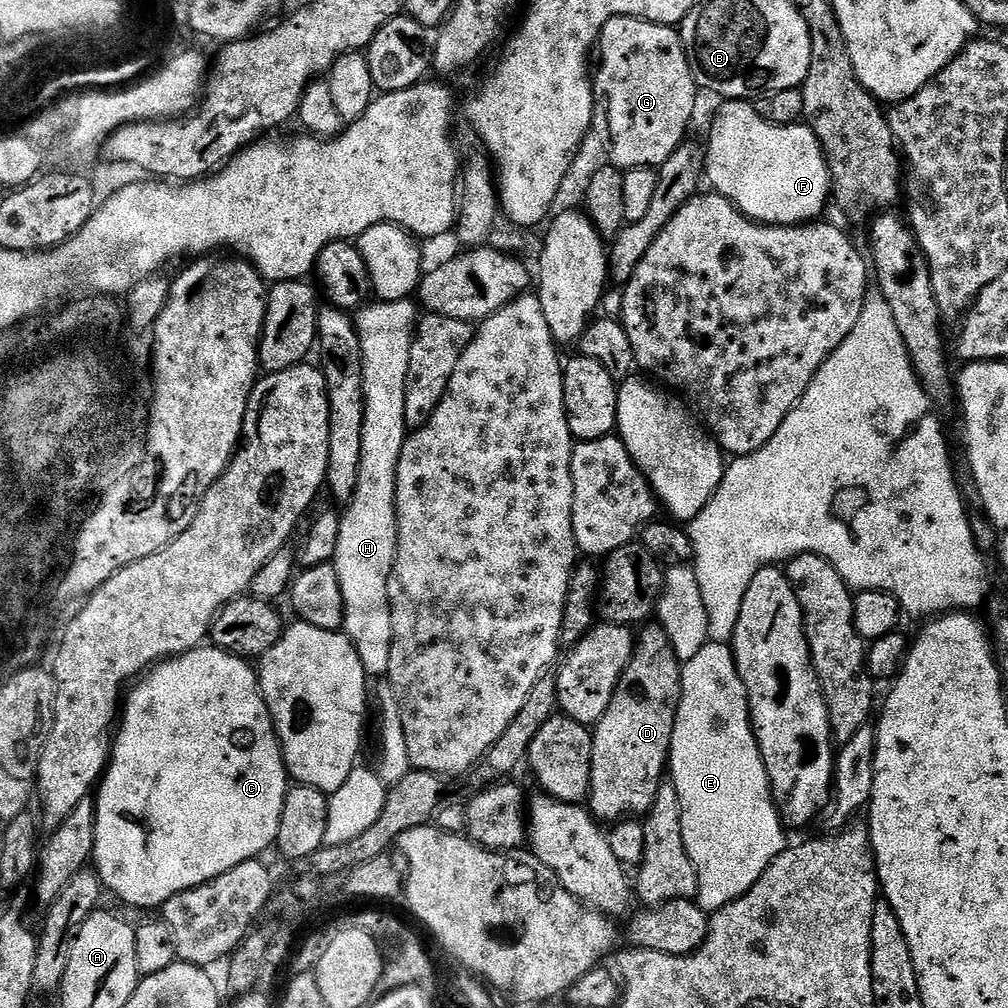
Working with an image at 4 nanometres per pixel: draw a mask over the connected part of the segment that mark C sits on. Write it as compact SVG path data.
M215 646L192 648L180 656L170 656L167 660L152 665L127 689L122 700L122 711L118 716L118 731L110 747L108 767L104 769L98 784L100 793L94 796L96 805L96 841L92 850L94 871L100 876L109 893L113 892L124 904L132 908L159 909L174 894L190 890L226 874L234 866L247 860L263 857L264 851L276 843L279 820L282 818L284 802L290 787L288 768L284 765L284 755L276 727L270 718L270 710L260 692L260 677L247 659Z

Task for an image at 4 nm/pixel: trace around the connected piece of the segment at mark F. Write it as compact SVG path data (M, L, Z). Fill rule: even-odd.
M724 100L721 105L706 143L706 180L716 187L715 195L724 196L758 224L807 224L823 217L824 203L830 200L828 160L811 128L766 122L748 100Z

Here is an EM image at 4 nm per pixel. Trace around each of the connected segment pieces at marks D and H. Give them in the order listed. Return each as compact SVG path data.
M648 622L639 629L638 635L635 637L636 648L632 652L630 662L626 666L626 670L622 674L622 678L618 682L618 686L614 690L614 696L610 698L610 706L606 706L606 714L602 714L602 718L591 729L593 740L593 758L592 769L590 770L589 790L591 795L586 801L586 807L597 821L619 822L625 818L640 818L647 814L653 806L654 798L660 785L665 783L666 769L668 768L668 751L672 749L672 735L674 734L674 722L678 718L678 706L680 705L680 674L682 671L681 660L676 657L673 646L671 646L670 638L667 637L666 630L658 622Z
M411 299L372 302L361 307L354 316L364 363L362 462L356 493L340 517L334 563L344 599L343 631L355 644L364 671L372 678L383 677L390 666L392 615L388 579L396 557L398 458L410 432L404 418L403 390L406 388L406 370L410 370L410 346L418 323L417 305L412 303Z

